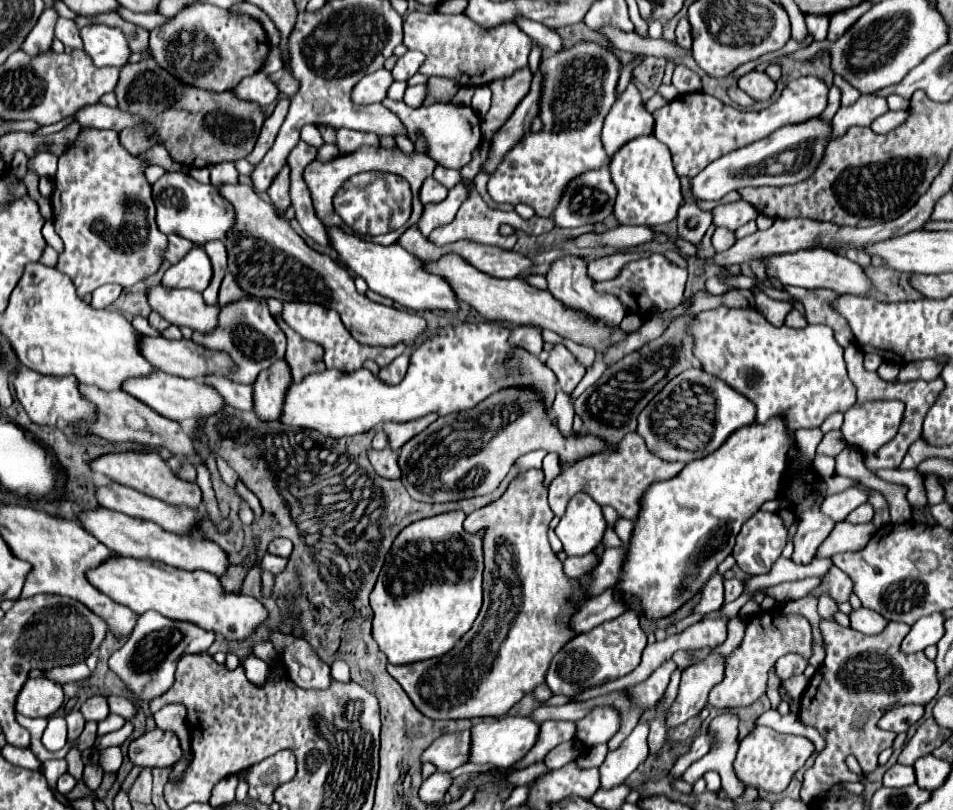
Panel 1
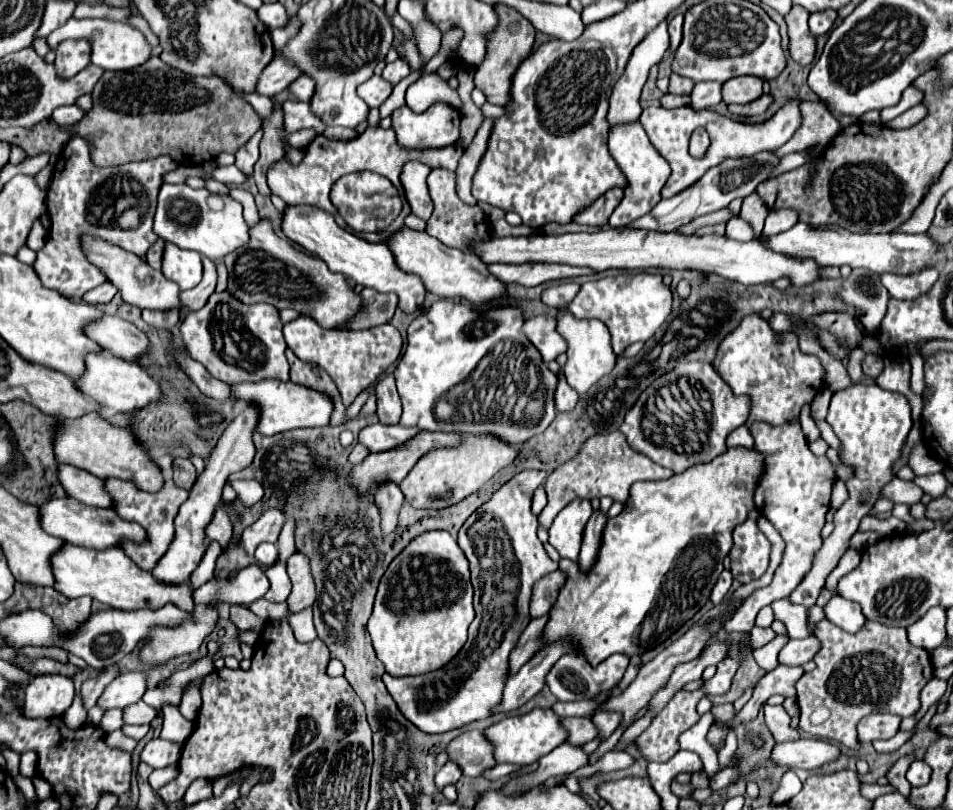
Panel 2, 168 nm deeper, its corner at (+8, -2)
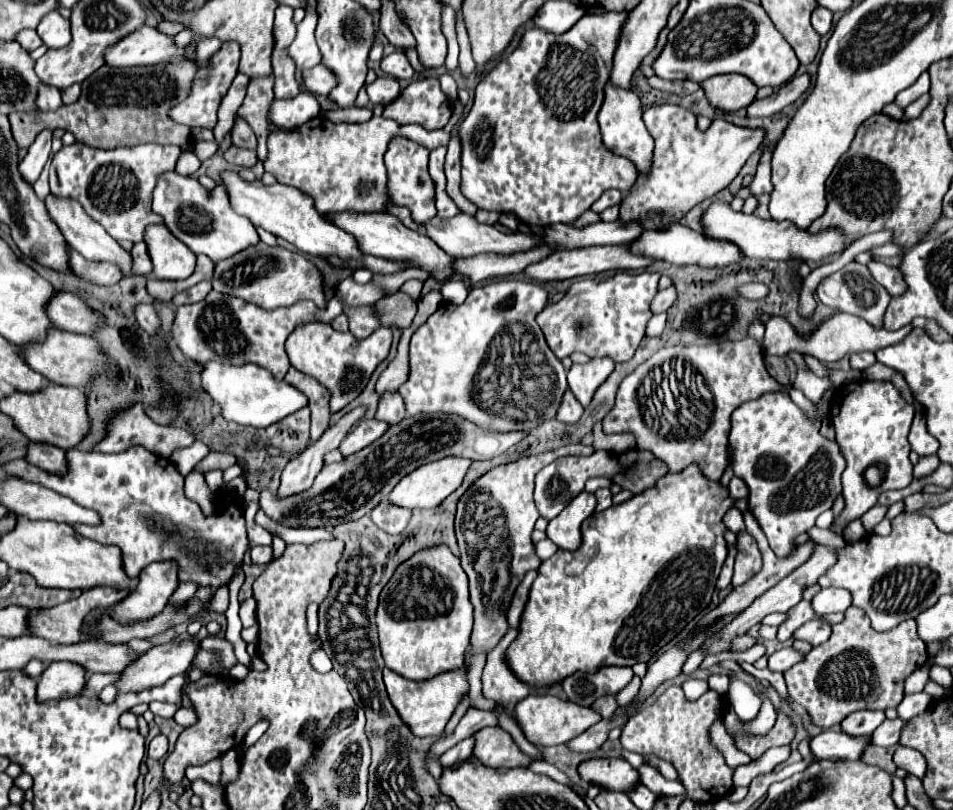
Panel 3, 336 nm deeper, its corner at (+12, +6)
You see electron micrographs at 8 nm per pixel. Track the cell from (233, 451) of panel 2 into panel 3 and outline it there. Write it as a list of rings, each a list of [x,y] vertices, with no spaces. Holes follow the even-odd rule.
[[[158,561],[142,569],[140,583],[110,611],[118,621],[142,621],[158,615],[178,587],[176,561]]]

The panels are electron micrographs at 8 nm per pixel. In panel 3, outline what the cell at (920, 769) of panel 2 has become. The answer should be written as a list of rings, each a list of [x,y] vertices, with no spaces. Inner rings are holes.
[[[898,747],[896,753],[894,753],[894,763],[896,767],[908,771],[910,775],[916,775],[916,777],[924,777],[926,773],[926,759],[922,753],[918,753],[916,749],[910,749],[910,747]]]

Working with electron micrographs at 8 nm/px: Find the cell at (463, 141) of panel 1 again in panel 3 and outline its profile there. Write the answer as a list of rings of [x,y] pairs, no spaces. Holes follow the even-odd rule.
[[[432,71],[432,75],[410,83],[392,105],[386,105],[382,115],[400,125],[418,123],[424,129],[444,129],[452,111],[448,97],[440,91],[438,77],[440,71]]]

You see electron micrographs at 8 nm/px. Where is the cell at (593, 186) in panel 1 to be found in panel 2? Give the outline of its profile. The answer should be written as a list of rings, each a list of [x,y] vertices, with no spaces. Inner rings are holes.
[[[610,189],[608,193],[604,193],[604,197],[600,197],[598,201],[594,201],[592,207],[584,209],[584,213],[578,213],[574,217],[576,223],[580,225],[596,225],[602,227],[608,223],[608,217],[612,215],[612,211],[616,209],[618,201],[624,197],[622,189]]]

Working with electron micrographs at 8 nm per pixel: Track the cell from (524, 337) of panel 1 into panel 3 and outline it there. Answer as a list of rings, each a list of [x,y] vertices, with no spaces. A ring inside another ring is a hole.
[[[642,271],[642,273],[636,273],[636,275],[616,273],[616,275],[600,279],[600,281],[598,279],[580,279],[580,281],[570,285],[566,295],[558,303],[548,303],[546,305],[538,313],[536,323],[540,325],[548,347],[552,349],[552,353],[558,359],[568,357],[574,351],[580,351],[580,353],[586,353],[588,357],[608,355],[616,363],[628,361],[628,359],[632,359],[636,347],[640,345],[640,341],[644,337],[646,323],[654,315],[652,309],[650,309],[650,303],[654,299],[654,295],[658,293],[658,279],[660,279],[660,273],[650,273],[650,271]]]

